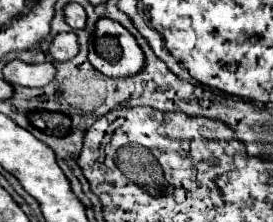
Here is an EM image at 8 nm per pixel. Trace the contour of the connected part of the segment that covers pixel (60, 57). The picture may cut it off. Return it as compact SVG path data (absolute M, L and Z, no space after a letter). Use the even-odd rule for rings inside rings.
M58 33L50 43L50 55L54 61L68 61L78 53L78 39L74 33Z

